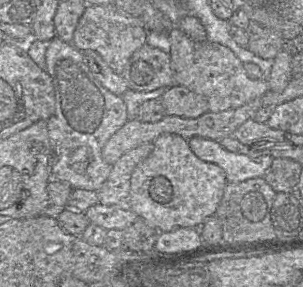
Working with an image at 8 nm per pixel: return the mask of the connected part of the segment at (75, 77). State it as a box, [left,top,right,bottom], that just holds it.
[46,37,130,191]

